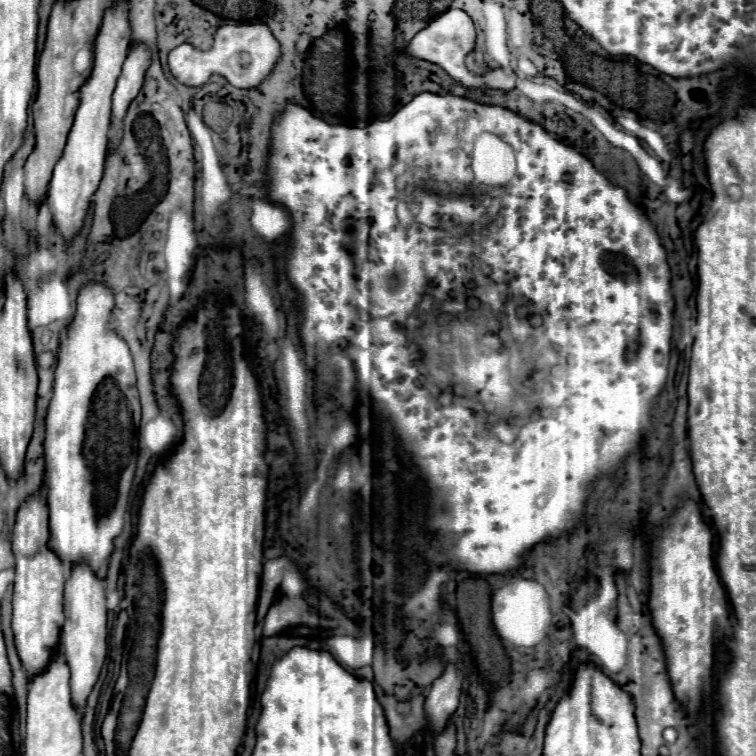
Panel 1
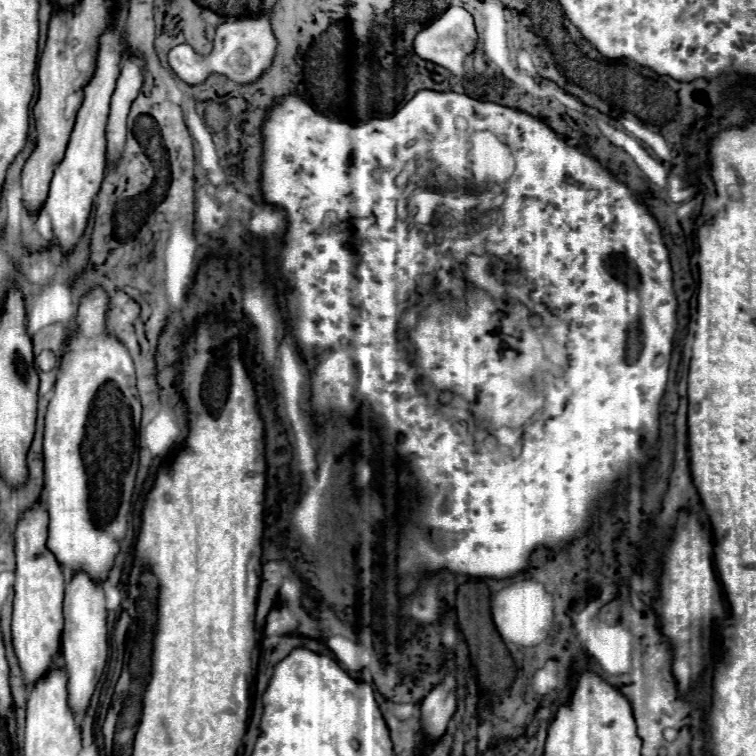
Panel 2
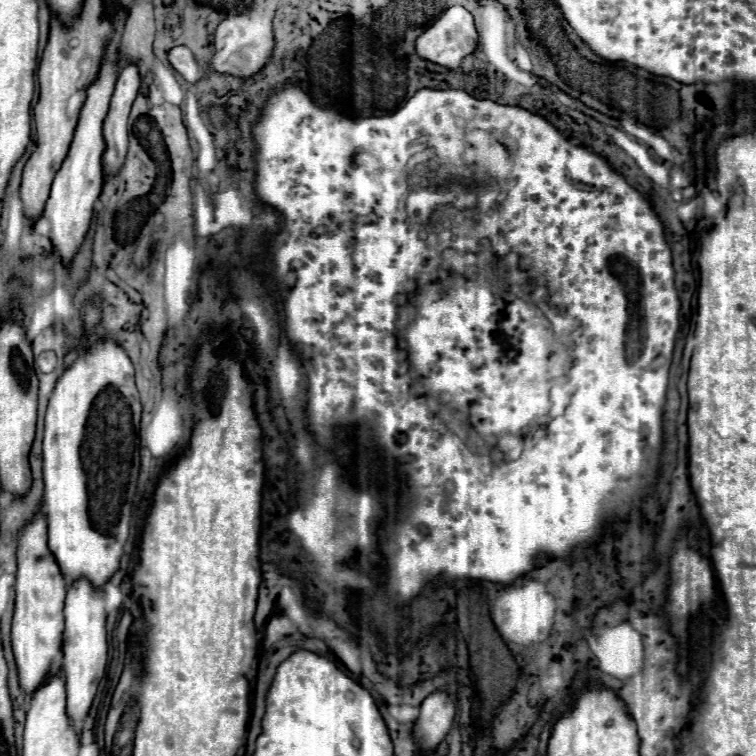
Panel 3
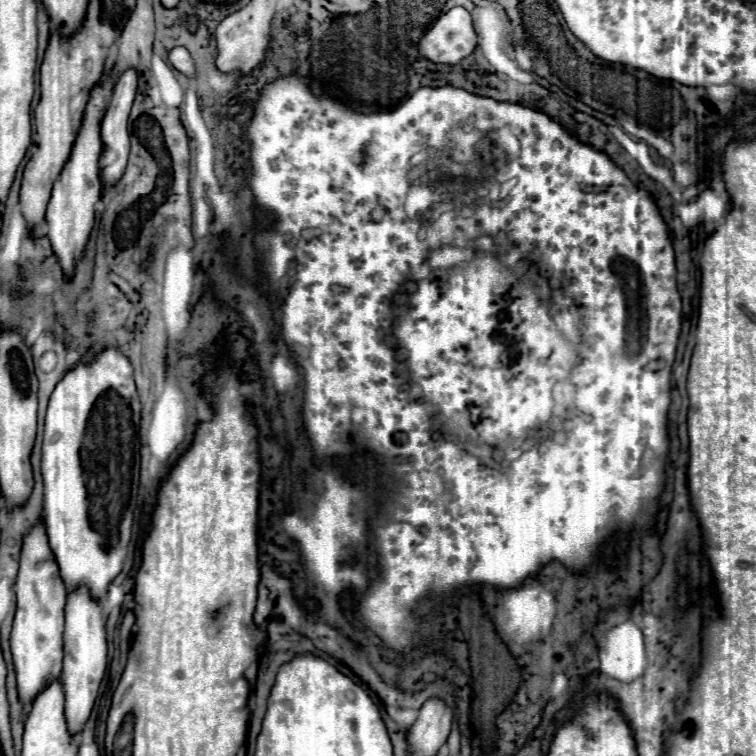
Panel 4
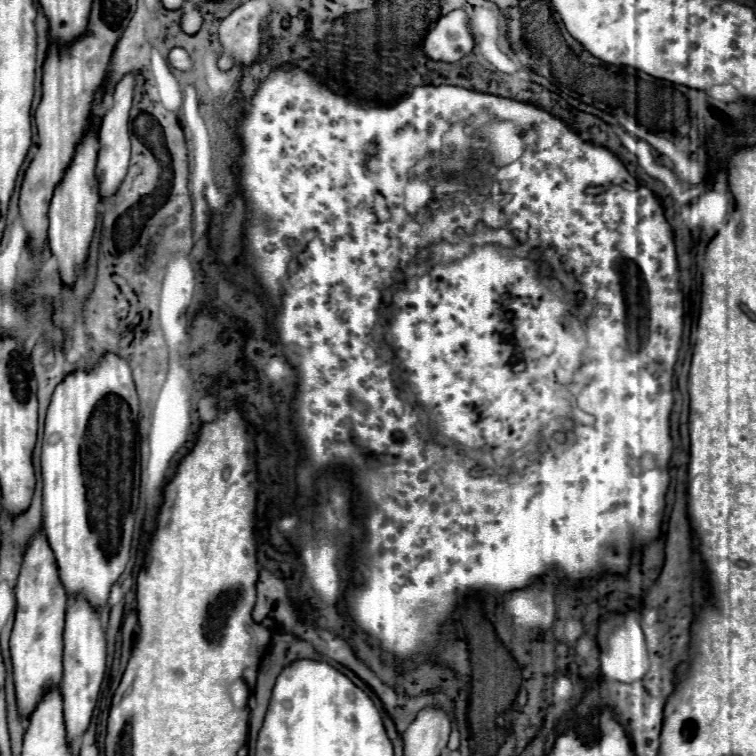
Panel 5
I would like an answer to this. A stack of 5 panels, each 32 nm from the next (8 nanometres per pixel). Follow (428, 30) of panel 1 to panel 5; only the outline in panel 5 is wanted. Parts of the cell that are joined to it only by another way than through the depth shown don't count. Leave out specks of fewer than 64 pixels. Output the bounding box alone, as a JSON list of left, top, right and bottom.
[424,10,474,62]

